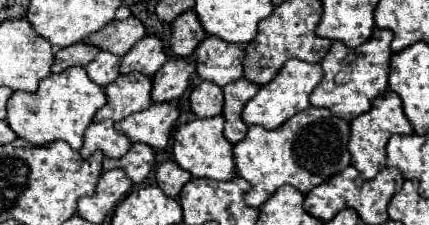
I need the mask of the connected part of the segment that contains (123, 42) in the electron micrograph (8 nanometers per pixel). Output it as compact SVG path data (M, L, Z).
M130 16L122 22L114 20L106 24L100 32L88 36L84 42L96 46L98 50L104 50L116 56L124 56L124 52L128 52L128 48L132 48L132 44L136 44L136 40L144 36L146 36L146 30L142 22L136 16Z

